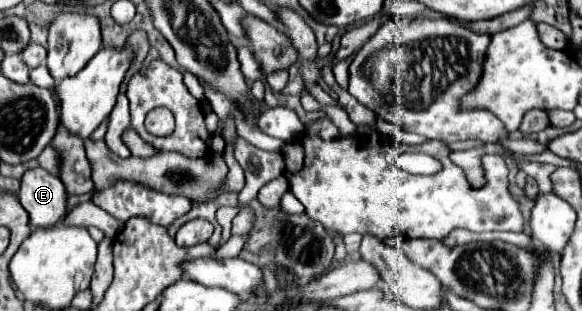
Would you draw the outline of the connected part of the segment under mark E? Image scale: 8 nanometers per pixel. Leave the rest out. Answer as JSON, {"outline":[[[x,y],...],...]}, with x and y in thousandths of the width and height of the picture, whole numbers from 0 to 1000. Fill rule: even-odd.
{"outline":[[[48,540],[34,572],[34,611],[31,643],[41,662],[41,675],[52,695],[55,733],[86,733],[100,720],[113,688],[113,611],[100,566],[79,553],[76,540]]]}

